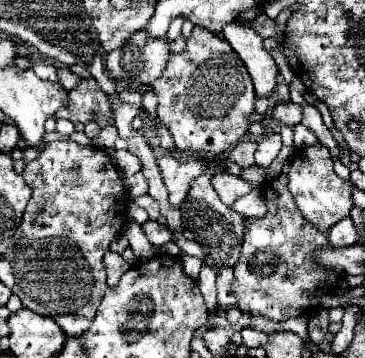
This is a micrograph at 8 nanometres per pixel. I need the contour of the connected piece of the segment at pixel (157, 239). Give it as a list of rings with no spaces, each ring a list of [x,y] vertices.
[[[146,220],[142,224],[142,232],[148,236],[148,240],[154,246],[164,246],[166,242],[170,242],[170,230],[162,224],[158,224],[156,220]]]

